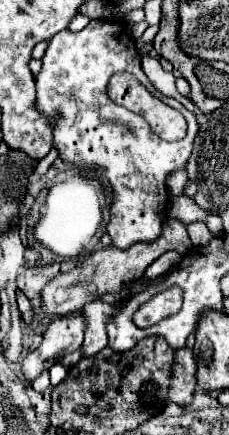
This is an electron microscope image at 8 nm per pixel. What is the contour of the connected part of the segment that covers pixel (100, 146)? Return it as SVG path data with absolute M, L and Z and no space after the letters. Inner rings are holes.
M90 20L90 24L82 32L62 30L50 42L42 58L42 70L36 74L36 110L50 120L52 126L52 142L58 150L58 156L72 166L86 166L92 172L98 172L102 180L106 180L112 188L112 204L110 204L110 222L106 226L108 236L112 238L112 246L124 250L136 242L150 242L156 240L162 232L162 220L166 218L168 206L168 192L166 192L166 178L174 170L182 170L194 144L194 136L198 132L196 118L186 106L182 106L176 98L162 96L150 80L144 76L140 68L140 56L136 54L134 42L126 32L126 24L118 20ZM114 72L132 72L156 98L164 104L172 104L178 112L184 114L188 122L188 134L178 142L164 142L152 130L150 124L142 120L142 116L112 104L106 96L106 84Z

